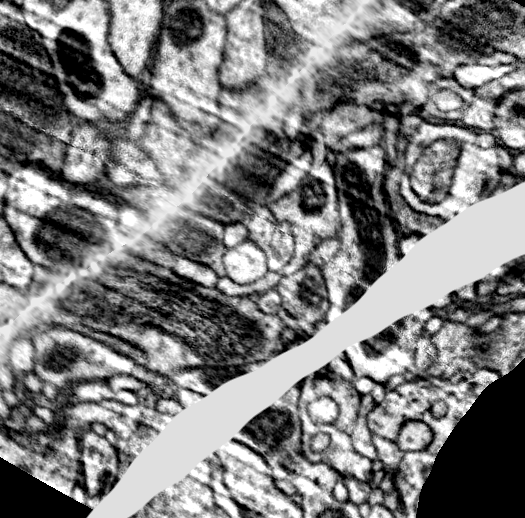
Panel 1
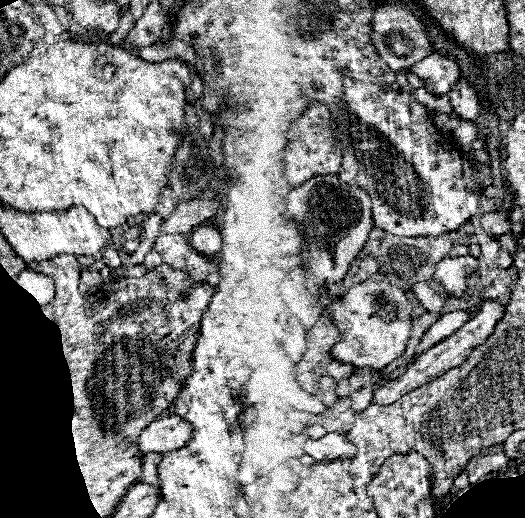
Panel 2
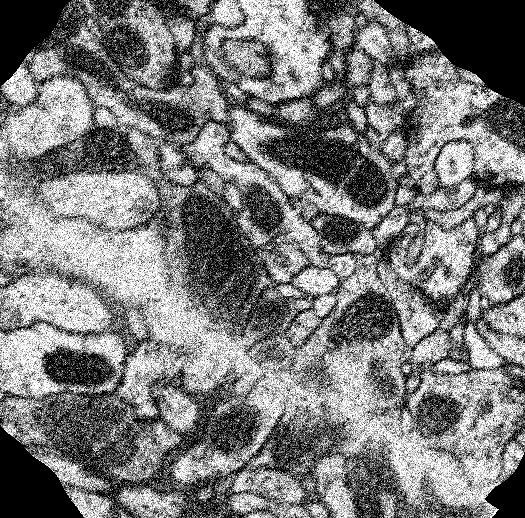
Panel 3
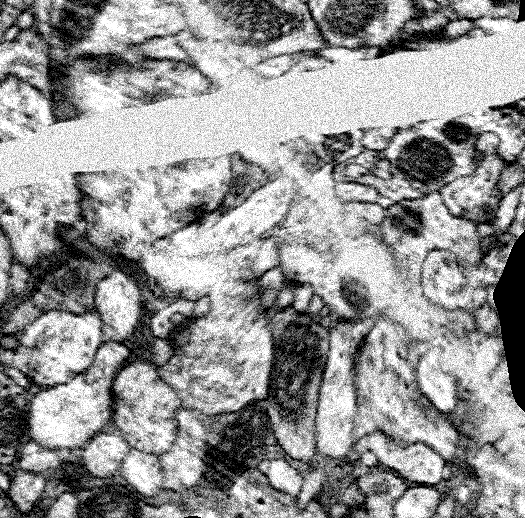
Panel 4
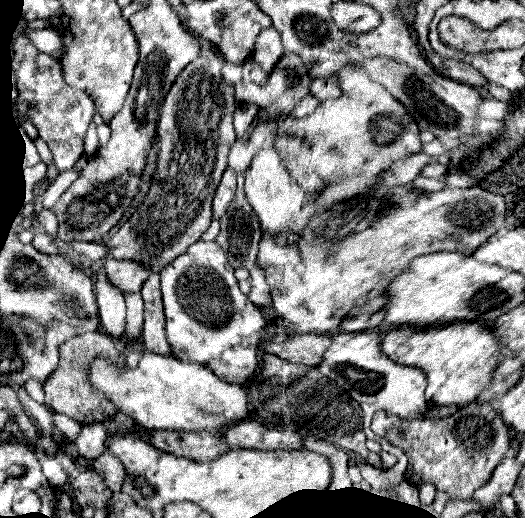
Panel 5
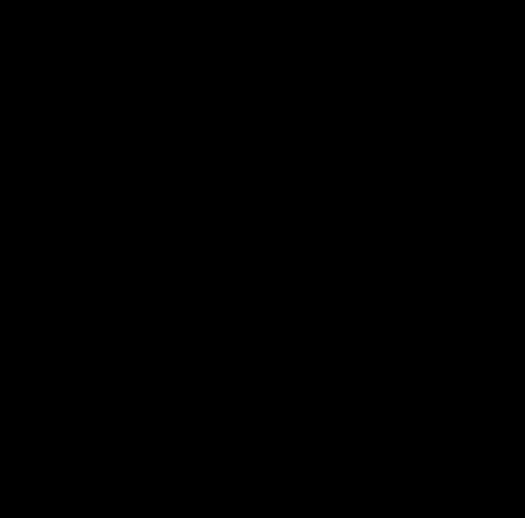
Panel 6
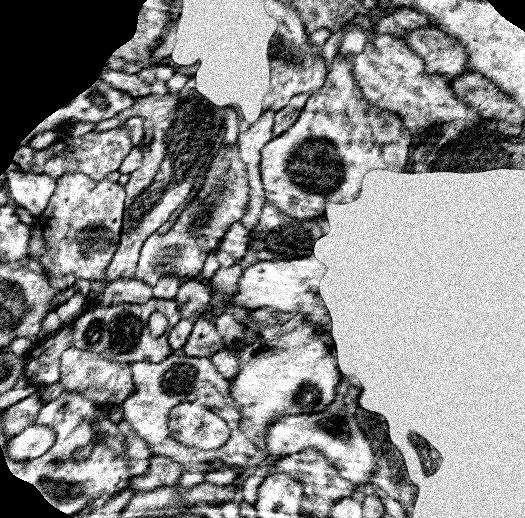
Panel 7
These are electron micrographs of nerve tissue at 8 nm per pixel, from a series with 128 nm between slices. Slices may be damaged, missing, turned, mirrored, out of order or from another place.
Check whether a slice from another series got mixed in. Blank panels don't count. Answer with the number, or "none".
2

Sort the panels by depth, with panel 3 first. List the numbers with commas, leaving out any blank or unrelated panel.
3, 1, 5, 7, 4

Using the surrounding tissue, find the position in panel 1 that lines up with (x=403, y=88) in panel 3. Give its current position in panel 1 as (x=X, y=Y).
(x=463, y=361)

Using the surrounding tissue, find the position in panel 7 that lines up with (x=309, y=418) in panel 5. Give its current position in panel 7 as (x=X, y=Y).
(x=474, y=139)

